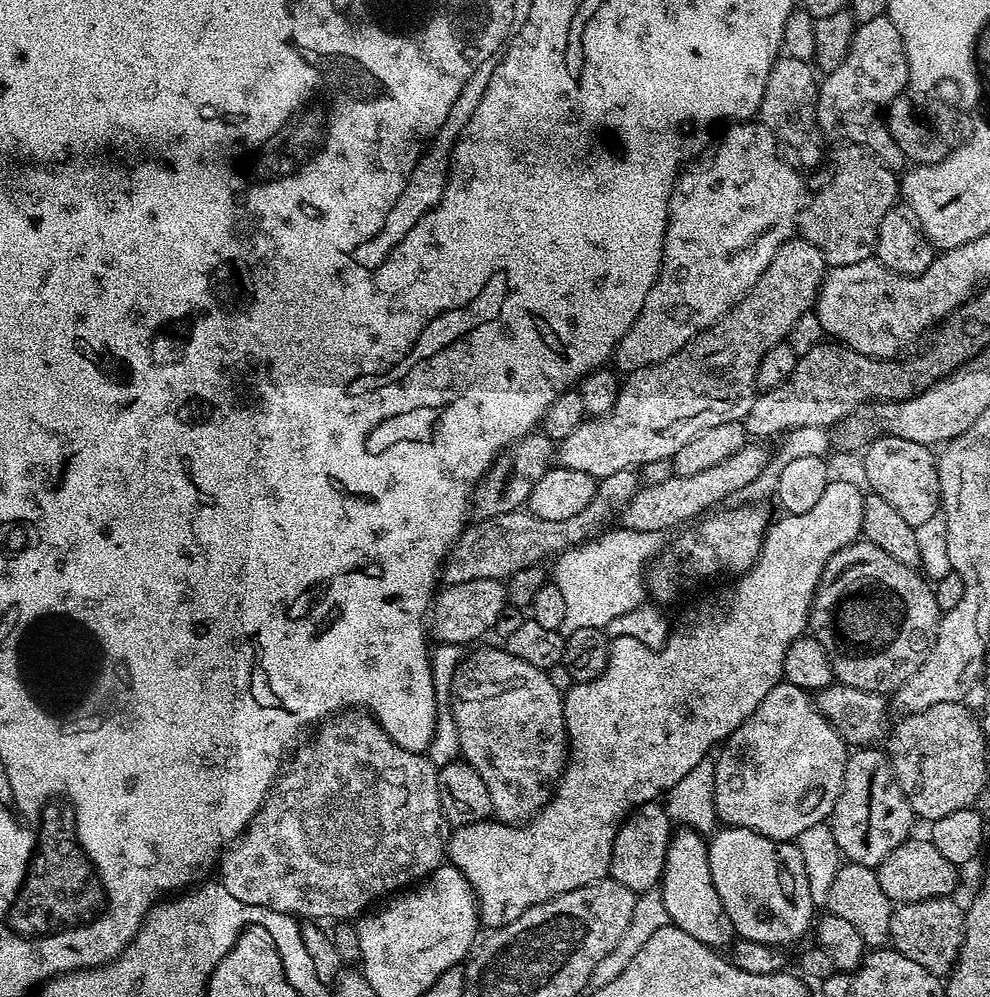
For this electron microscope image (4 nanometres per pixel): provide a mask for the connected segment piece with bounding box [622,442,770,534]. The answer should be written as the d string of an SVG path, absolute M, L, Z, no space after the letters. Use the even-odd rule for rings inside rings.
M745 443L743 448L730 454L730 458L702 470L699 474L690 476L674 474L665 480L658 480L641 487L637 491L636 497L623 510L623 527L636 531L666 534L671 528L676 528L679 524L686 523L687 520L695 521L697 518L711 513L717 506L728 502L723 502L723 500L738 495L743 488L750 487L760 475L764 476L767 473L770 452L767 452L760 444L763 443ZM715 504L720 505L715 506Z

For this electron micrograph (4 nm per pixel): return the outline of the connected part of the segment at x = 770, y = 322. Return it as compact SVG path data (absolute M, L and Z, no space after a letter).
M803 238L787 240L778 254L774 254L774 262L770 262L752 291L739 300L717 324L698 333L683 350L670 358L640 368L637 372L627 373L611 412L585 418L574 434L559 441L555 455L559 467L582 470L582 474L597 478L618 474L618 470L627 468L636 470L650 462L671 460L678 450L682 450L682 446L686 446L686 442L710 426L743 421L758 395L756 375L762 358L766 358L766 350L785 343L794 322L813 311L825 271L826 265L818 246Z

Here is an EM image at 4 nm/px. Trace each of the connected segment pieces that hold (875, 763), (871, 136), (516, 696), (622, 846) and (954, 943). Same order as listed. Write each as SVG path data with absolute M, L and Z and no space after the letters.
M860 746L849 755L846 762L846 778L842 782L842 794L830 817L834 841L845 861L875 868L891 854L899 844L913 835L914 813L906 794L898 786L892 772L892 763L876 746Z
M886 14L870 18L870 22L865 24L857 24L850 50L846 58L842 58L842 66L827 73L818 84L816 109L821 133L825 137L837 136L840 142L871 148L886 167L903 169L906 161L888 129L886 109L894 97L908 87L908 59L898 26L894 26Z
M503 647L480 648L463 657L452 680L450 703L458 726L458 742L463 759L486 782L495 819L505 824L523 824L532 819L550 799L550 786L559 781L568 759L564 731L562 689L550 682L547 671L522 662Z
M663 803L643 804L641 808L635 809L616 832L614 850L608 867L611 879L622 882L622 886L637 894L653 891L664 875L666 850L672 840L673 831L674 822L668 817Z
M939 896L922 902L898 904L890 918L890 944L910 962L918 962L938 977L947 977L955 964L964 937L965 909L955 904L952 896Z

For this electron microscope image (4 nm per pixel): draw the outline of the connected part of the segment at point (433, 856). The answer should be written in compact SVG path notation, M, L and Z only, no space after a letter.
M341 711L323 721L315 732L316 740L310 741L309 744L301 743L291 753L290 759L277 776L271 792L264 799L264 805L256 811L256 816L248 823L248 827L221 851L218 857L218 865L220 864L218 880L227 892L238 898L238 902L246 902L250 906L262 906L275 912L285 912L287 916L299 918L304 922L325 922L324 920L348 922L359 917L365 909L375 905L381 898L387 898L423 880L434 869L445 863L446 832L444 836L443 830L440 829L440 824L442 825L440 774L427 755L408 752L402 746L395 744L390 734L386 734L386 730L382 730L382 726L367 711Z

